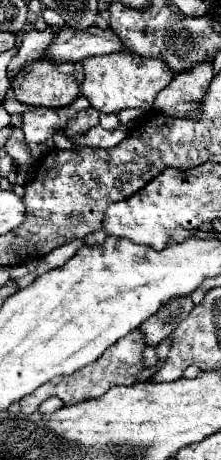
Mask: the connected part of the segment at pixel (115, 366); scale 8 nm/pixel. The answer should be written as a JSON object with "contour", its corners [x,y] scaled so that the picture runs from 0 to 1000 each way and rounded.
{"contour":[[[593,720],[593,728],[566,728],[557,737],[538,737],[538,746],[520,746],[511,754],[493,754],[430,789],[339,807],[339,815],[312,820],[249,820],[231,828],[213,828],[195,841],[158,846],[158,854],[122,859],[95,867],[95,893],[113,902],[140,902],[176,889],[186,872],[204,872],[213,863],[249,859],[267,863],[294,880],[339,880],[367,876],[385,867],[430,867],[457,863],[484,846],[520,841],[520,837],[602,837],[629,828],[638,807],[656,807],[665,798],[647,798],[647,754],[656,754],[656,737],[647,737],[647,720]]]}

